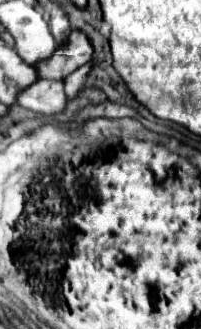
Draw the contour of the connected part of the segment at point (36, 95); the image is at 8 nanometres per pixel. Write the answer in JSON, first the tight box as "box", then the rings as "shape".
{"box":[17,79,67,115],"shape":[[[39,79],[23,93],[19,93],[17,101],[21,107],[41,115],[61,115],[65,111],[67,97],[63,91],[63,81]]]}

